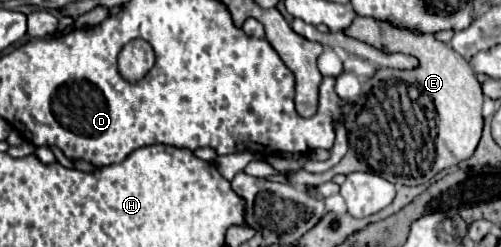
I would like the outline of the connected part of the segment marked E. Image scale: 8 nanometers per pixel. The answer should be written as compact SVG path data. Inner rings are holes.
M355 18L345 34L375 48L413 54L419 58L419 68L381 68L375 78L367 80L353 110L347 114L345 128L349 150L341 162L323 174L311 174L305 170L287 172L285 178L289 184L319 186L329 182L335 174L371 172L395 186L421 186L441 170L457 166L475 154L483 134L483 94L473 68L463 56L459 56L449 44L437 40L435 34L415 34L407 28L397 28L375 18Z

